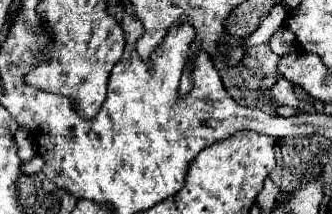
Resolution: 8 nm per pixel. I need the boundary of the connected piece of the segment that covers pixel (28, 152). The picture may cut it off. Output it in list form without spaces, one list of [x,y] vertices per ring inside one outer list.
[[[18,128],[16,132],[16,142],[18,142],[18,156],[22,158],[22,162],[28,162],[36,156],[36,144],[32,140],[32,134],[26,128]]]

